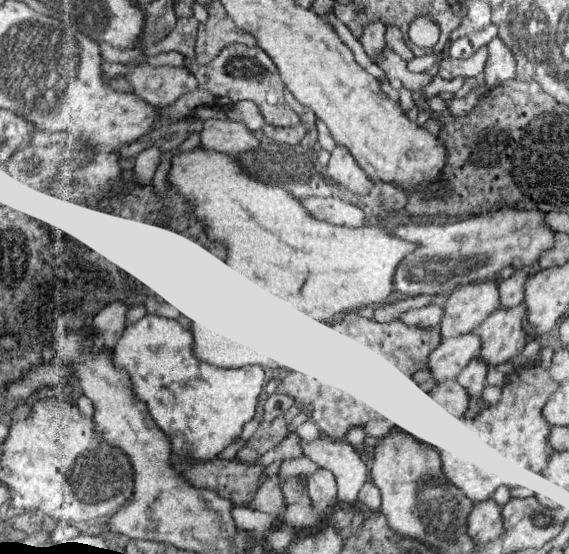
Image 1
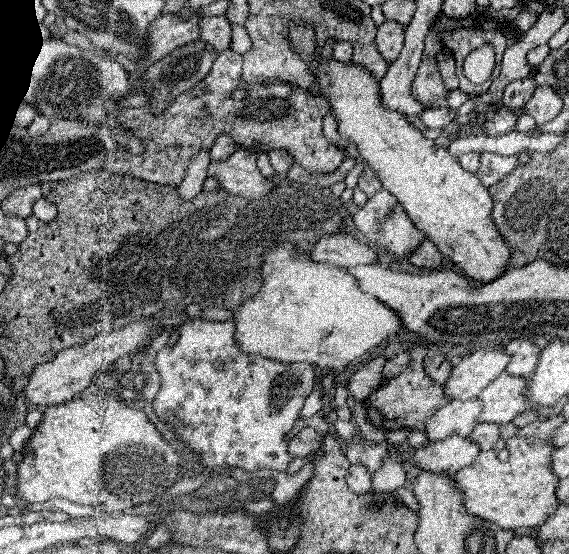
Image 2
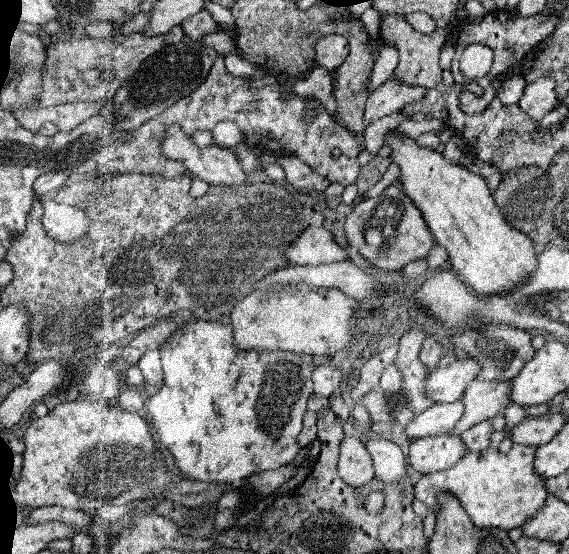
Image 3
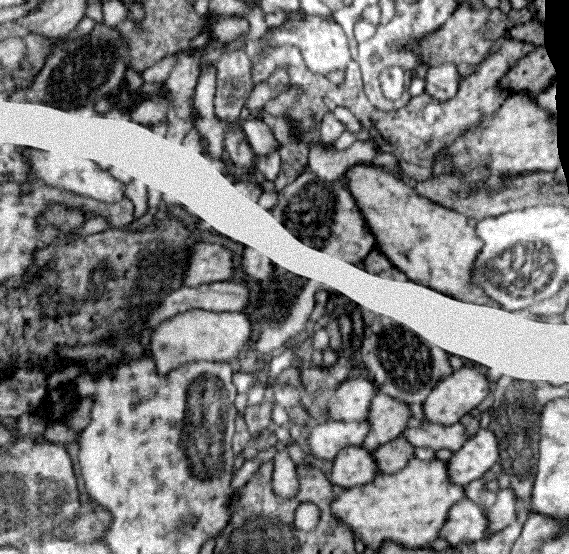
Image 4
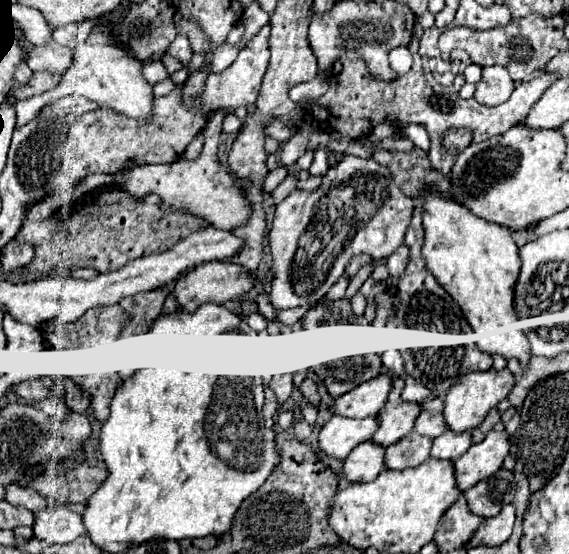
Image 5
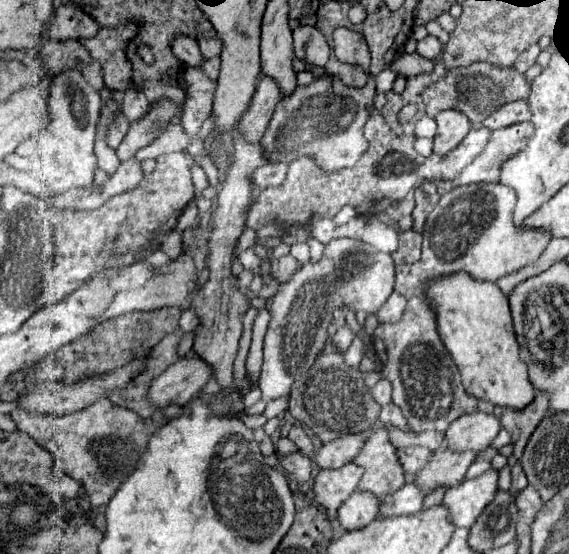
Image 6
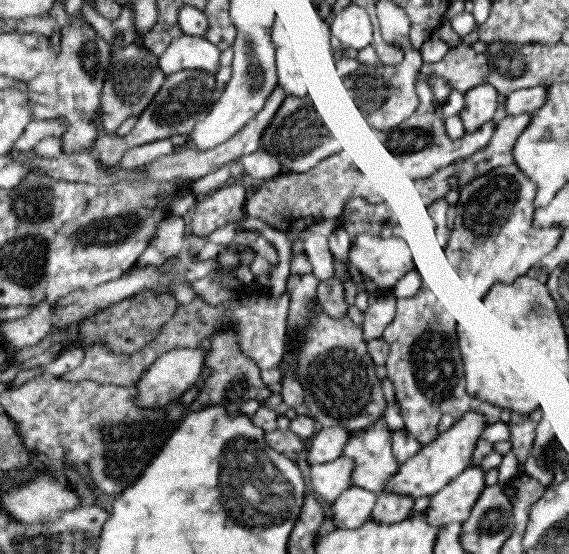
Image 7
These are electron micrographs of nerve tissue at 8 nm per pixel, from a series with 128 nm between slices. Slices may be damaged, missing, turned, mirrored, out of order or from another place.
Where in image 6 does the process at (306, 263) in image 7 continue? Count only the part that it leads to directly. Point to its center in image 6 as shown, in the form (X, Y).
(283, 269)

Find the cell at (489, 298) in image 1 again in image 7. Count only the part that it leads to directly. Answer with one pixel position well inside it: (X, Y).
(328, 446)

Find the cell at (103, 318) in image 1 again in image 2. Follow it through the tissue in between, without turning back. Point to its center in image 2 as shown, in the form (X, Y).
(56, 383)

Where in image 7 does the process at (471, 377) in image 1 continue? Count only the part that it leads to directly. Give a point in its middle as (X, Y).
(390, 508)

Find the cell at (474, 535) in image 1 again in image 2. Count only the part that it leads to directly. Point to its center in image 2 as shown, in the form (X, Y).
(522, 553)

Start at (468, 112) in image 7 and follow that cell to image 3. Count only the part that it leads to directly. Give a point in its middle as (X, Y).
(539, 98)

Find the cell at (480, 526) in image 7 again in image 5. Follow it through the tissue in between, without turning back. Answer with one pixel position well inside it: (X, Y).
(486, 499)

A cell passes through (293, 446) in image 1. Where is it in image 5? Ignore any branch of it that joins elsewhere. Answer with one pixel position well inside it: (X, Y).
(185, 444)

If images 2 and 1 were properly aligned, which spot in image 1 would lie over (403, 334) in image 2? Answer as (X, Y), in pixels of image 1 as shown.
(374, 288)

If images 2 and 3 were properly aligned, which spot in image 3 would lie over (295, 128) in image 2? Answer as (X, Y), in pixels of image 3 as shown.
(293, 124)

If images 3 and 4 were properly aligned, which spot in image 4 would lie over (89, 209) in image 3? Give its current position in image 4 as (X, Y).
(2, 241)

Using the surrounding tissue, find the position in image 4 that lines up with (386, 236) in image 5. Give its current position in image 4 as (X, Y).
(352, 249)

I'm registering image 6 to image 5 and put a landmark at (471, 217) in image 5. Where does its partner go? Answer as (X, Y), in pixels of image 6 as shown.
(451, 267)

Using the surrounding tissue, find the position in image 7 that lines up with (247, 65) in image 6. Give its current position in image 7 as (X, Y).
(262, 50)

